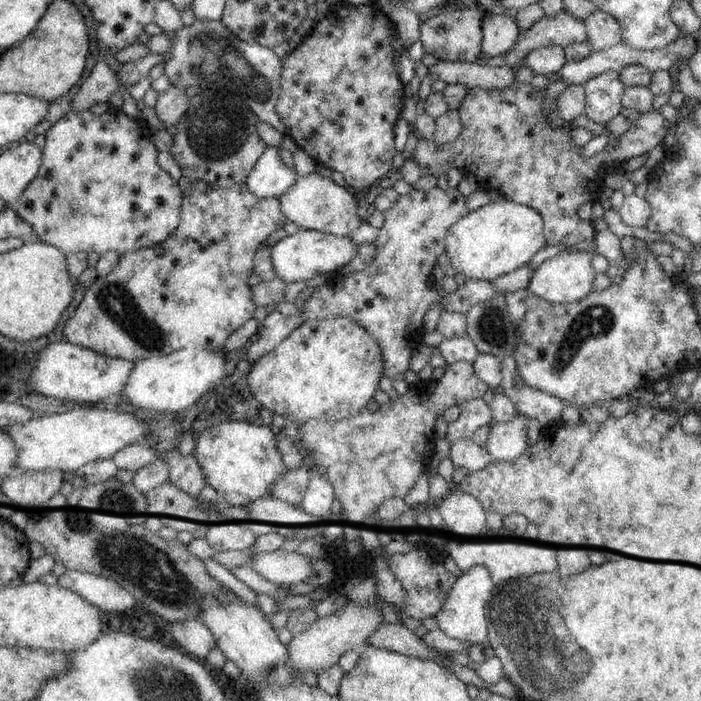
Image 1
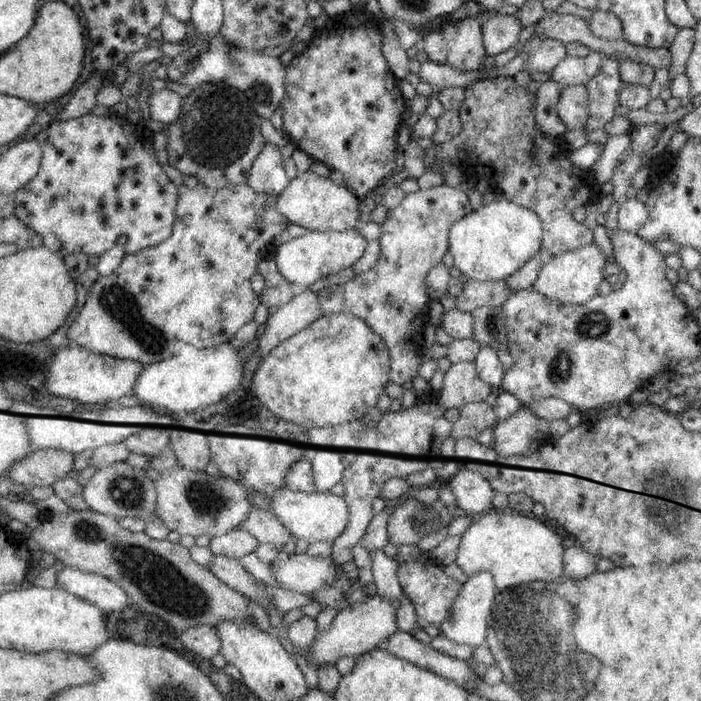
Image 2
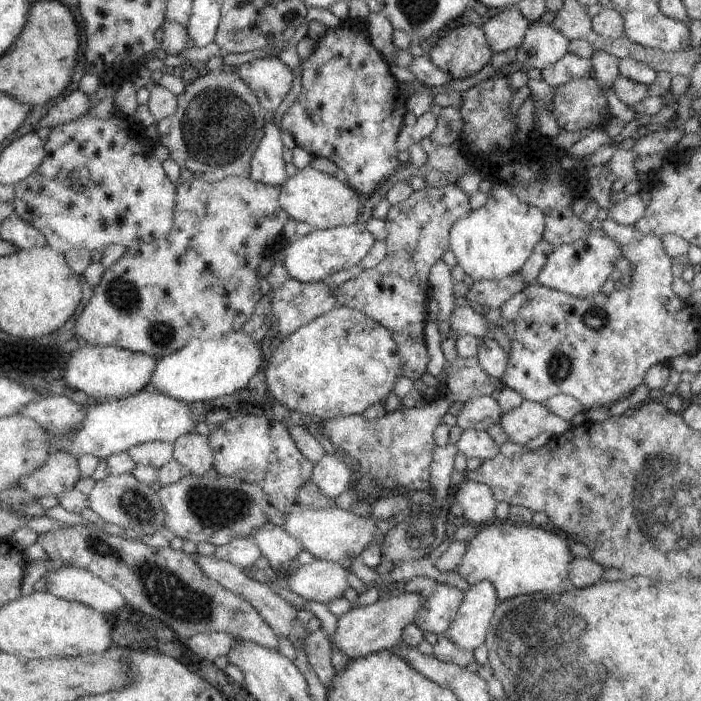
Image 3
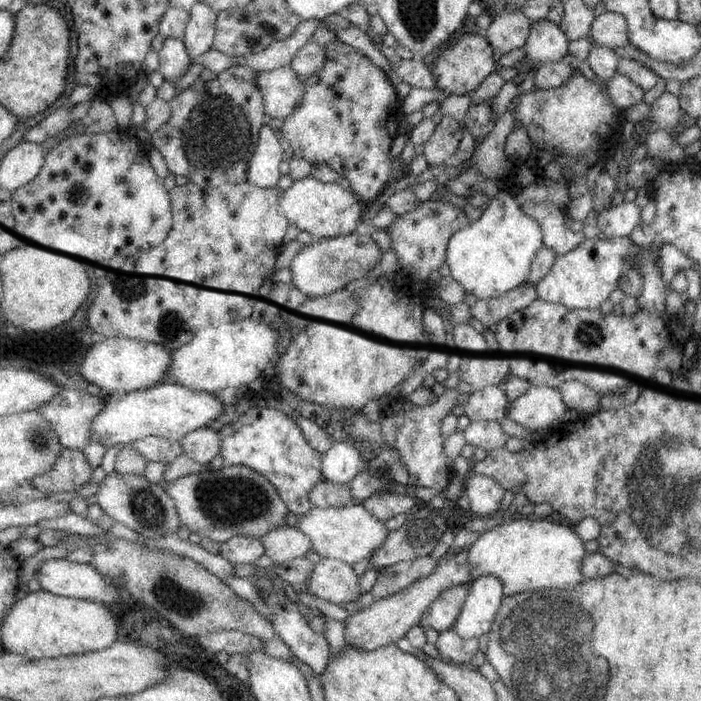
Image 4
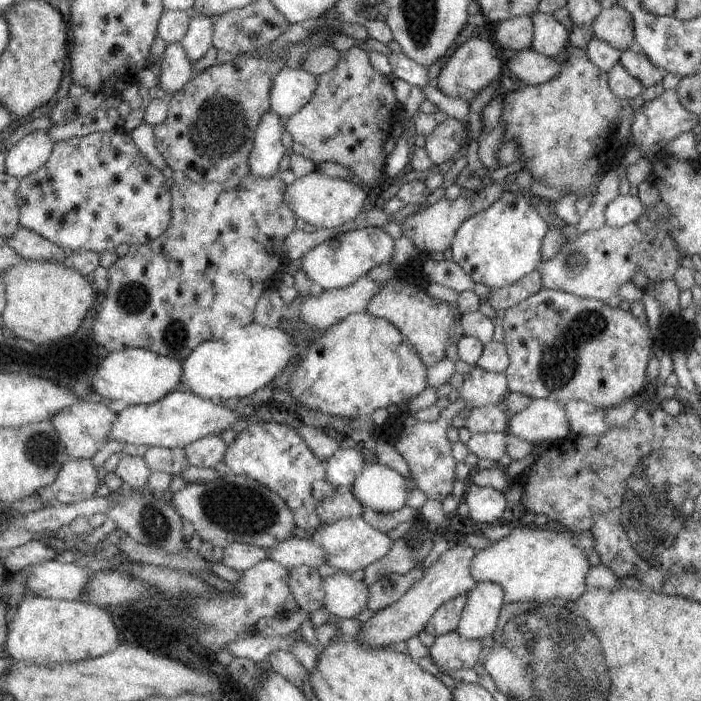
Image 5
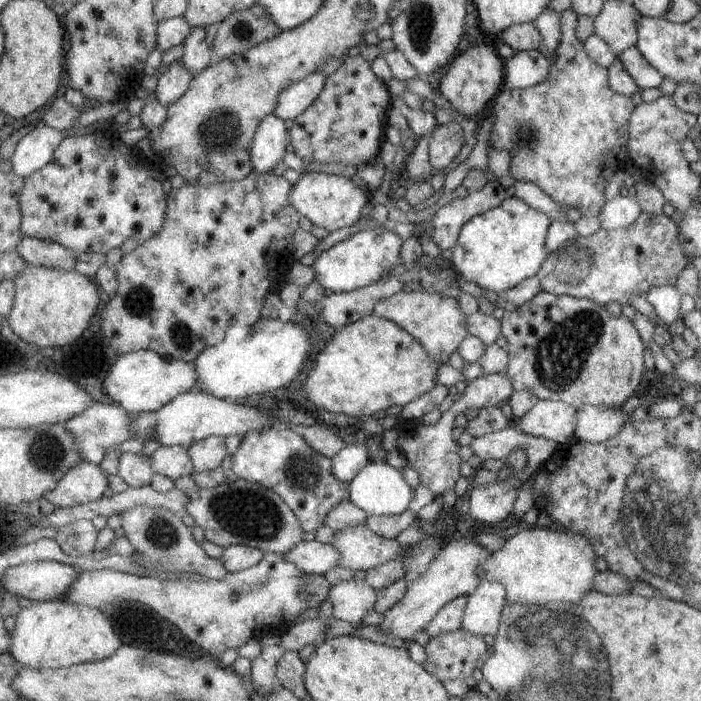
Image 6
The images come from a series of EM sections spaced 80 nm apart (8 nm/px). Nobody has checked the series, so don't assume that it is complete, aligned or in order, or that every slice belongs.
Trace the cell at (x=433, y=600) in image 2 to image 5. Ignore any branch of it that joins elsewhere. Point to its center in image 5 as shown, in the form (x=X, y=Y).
(x=447, y=619)

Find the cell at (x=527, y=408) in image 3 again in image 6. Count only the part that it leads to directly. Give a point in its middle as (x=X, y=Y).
(x=549, y=420)

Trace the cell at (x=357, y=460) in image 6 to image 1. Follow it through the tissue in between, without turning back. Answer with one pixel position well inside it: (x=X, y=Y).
(x=321, y=495)

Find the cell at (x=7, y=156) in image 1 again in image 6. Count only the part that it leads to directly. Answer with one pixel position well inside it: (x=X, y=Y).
(x=35, y=151)

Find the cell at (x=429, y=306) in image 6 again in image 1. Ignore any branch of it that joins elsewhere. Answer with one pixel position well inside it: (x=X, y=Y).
(x=389, y=298)

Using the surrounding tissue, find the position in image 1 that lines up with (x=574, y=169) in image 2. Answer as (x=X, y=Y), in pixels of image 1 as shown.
(x=575, y=168)

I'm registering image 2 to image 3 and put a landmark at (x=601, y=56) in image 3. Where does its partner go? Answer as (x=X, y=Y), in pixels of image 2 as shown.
(x=601, y=58)

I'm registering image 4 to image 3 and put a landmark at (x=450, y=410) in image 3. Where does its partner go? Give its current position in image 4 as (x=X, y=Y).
(x=453, y=398)

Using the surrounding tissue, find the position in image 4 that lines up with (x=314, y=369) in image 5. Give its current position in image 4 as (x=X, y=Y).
(x=317, y=358)

